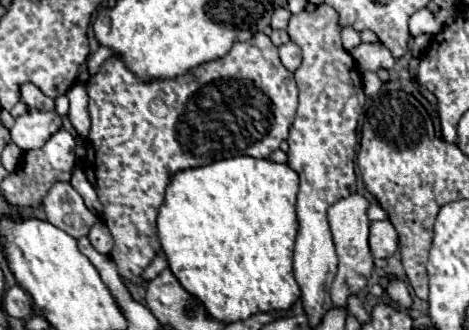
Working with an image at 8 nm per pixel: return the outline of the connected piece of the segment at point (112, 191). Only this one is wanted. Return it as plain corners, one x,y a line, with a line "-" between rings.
262,32
254,34
246,42
236,42
226,56
200,64
192,68
192,72
174,80
142,82
126,68
122,60
108,58
100,72
88,80
86,90
90,98
88,112
92,126
88,132
84,174
102,202
100,220
108,226
114,238
110,256
118,264
120,276
136,284
142,282
142,270
156,258
160,250
156,214
164,202
164,190
170,178
178,170
206,166
222,158
234,158
242,154
268,158
274,150
278,150
280,142
288,138
288,130
298,108
294,74
284,68
278,58
278,48

